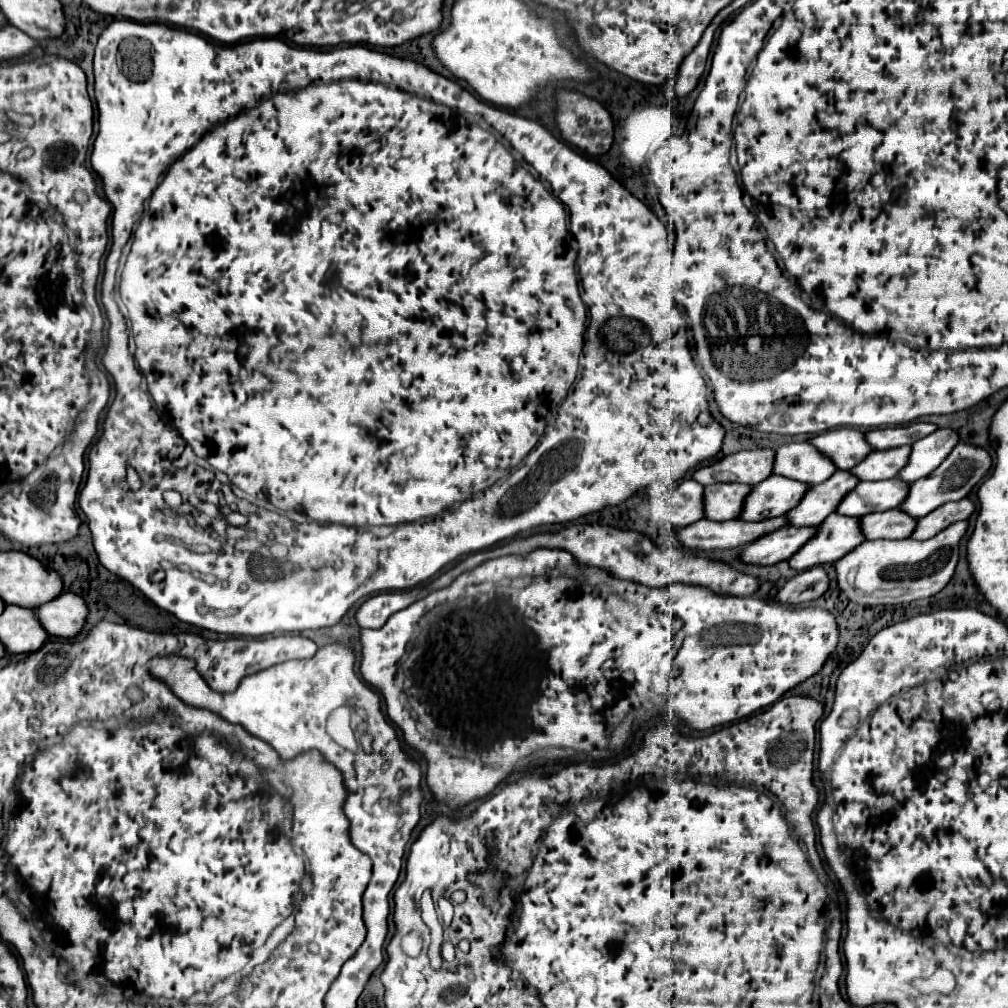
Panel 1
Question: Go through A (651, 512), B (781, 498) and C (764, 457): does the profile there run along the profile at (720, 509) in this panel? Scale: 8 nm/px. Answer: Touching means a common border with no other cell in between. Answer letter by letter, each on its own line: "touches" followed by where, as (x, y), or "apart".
A: touches (702, 502)
B: touches (743, 501)
C: touches (728, 482)

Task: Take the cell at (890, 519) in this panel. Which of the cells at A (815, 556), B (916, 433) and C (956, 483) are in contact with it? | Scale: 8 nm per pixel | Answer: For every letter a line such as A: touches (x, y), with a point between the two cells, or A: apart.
A: touches (860, 530)
B: apart
C: touches (907, 513)

